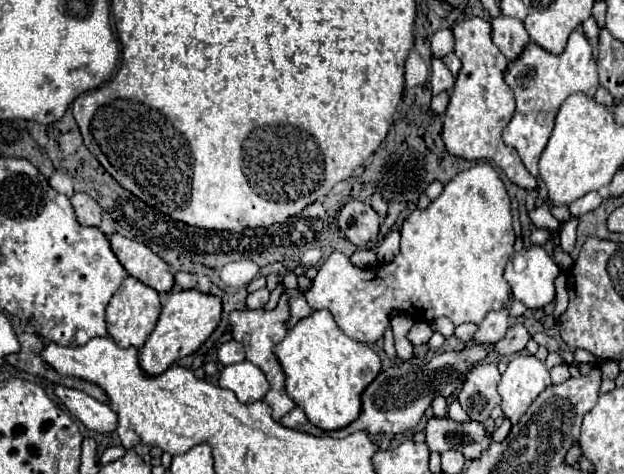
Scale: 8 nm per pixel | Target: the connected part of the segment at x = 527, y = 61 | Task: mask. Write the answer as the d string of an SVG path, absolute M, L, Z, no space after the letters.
M574 31L568 39L568 45L564 53L552 55L538 47L536 43L530 43L524 51L524 55L508 63L508 69L504 73L504 79L508 85L512 85L516 95L516 111L506 129L502 131L502 139L508 147L514 147L524 163L524 167L538 179L538 161L540 155L550 139L554 117L560 107L560 103L572 95L572 93L586 93L594 95L598 87L598 73L596 73L596 61L592 59L592 49L582 31Z

